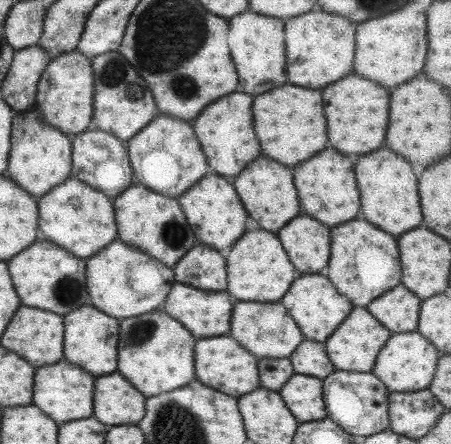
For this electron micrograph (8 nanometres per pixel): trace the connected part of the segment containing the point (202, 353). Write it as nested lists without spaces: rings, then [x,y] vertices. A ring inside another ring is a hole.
[[[230,336],[196,340],[194,370],[196,370],[196,379],[204,386],[220,390],[222,394],[236,396],[236,398],[242,394],[249,394],[258,388],[256,358],[252,354],[248,354],[246,350],[242,350],[242,346],[238,346]]]

